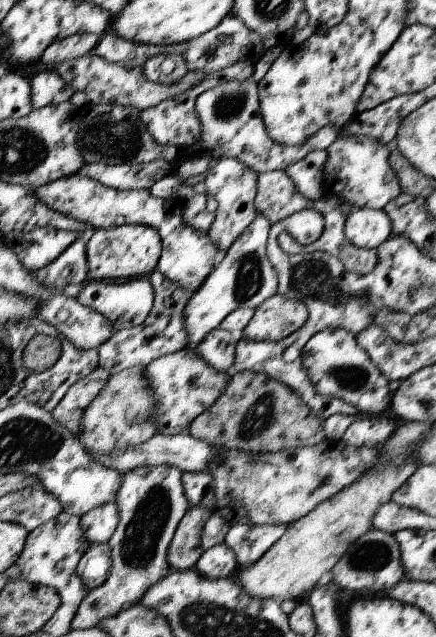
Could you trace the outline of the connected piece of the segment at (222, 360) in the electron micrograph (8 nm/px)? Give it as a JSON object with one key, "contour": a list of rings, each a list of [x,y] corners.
{"contour":[[[222,328],[210,330],[196,346],[197,354],[214,369],[227,372],[234,357],[234,346],[238,334],[228,333]]]}

